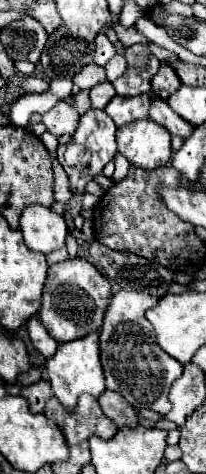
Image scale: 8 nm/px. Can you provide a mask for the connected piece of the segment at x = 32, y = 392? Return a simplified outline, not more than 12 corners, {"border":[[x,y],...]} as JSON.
{"border":[[48,380],[22,388],[32,412],[42,414],[52,398]]}

